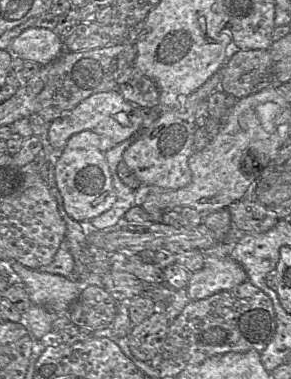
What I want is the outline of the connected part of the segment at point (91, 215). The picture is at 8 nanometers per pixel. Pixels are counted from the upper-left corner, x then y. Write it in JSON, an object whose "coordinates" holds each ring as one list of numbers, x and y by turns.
{"coordinates":[[82,131,69,138,65,147,58,152,55,162,55,180,63,199,65,212,77,222,90,221,110,210,116,200,116,193,112,184,105,154,99,150,100,138,91,131]]}

